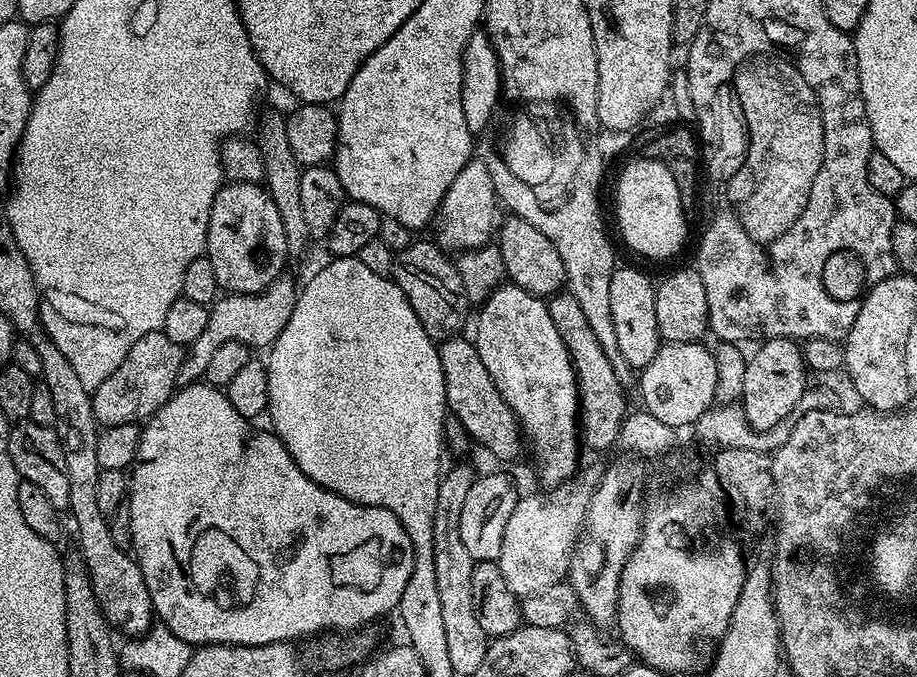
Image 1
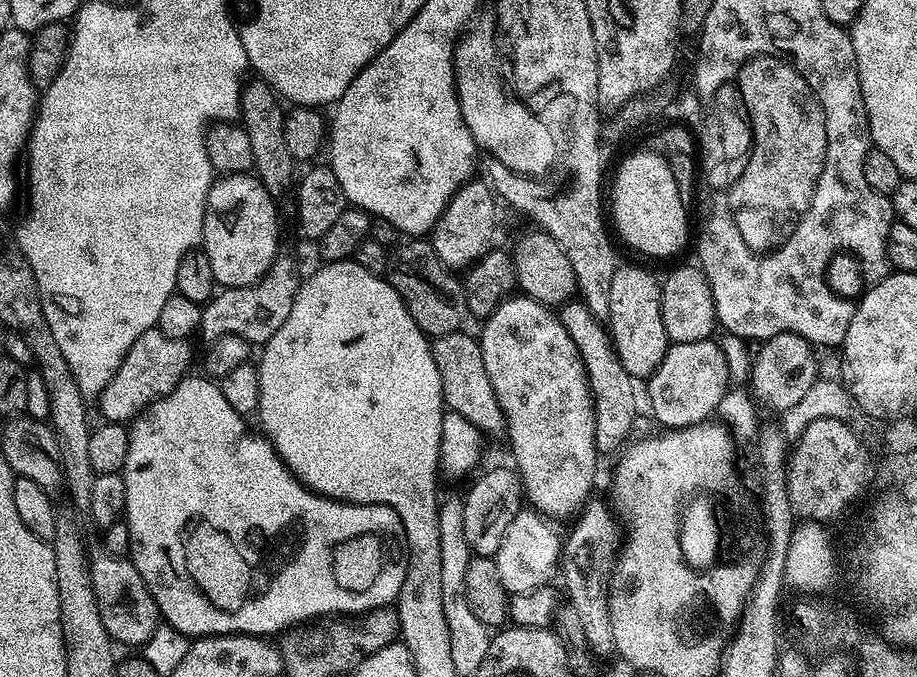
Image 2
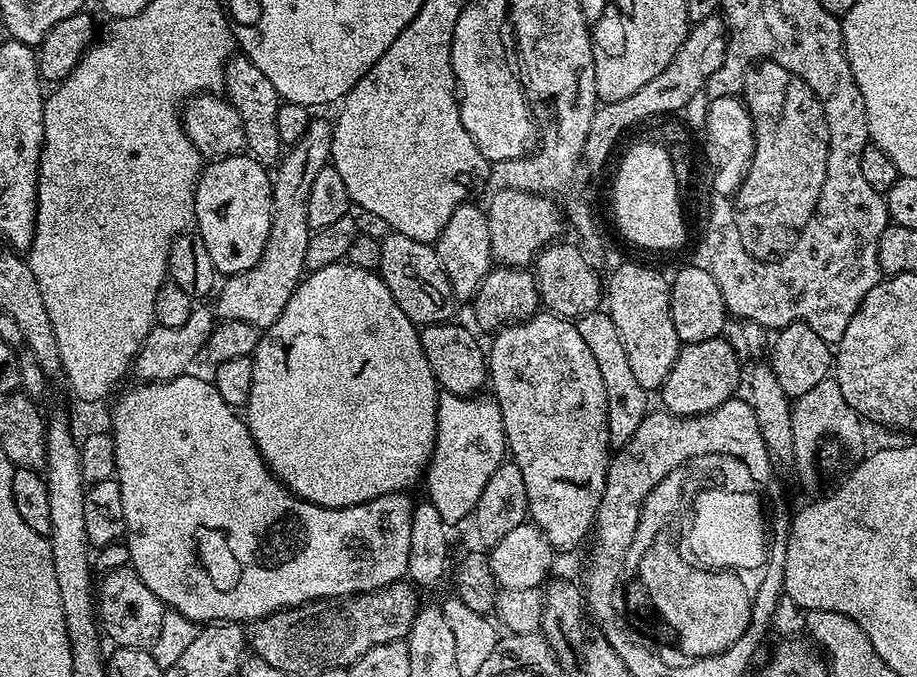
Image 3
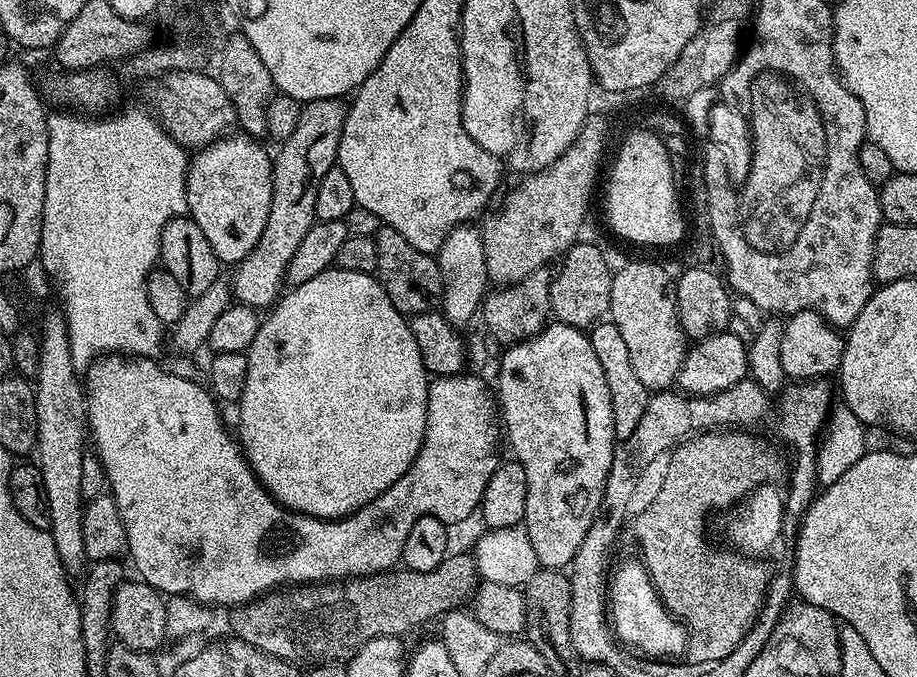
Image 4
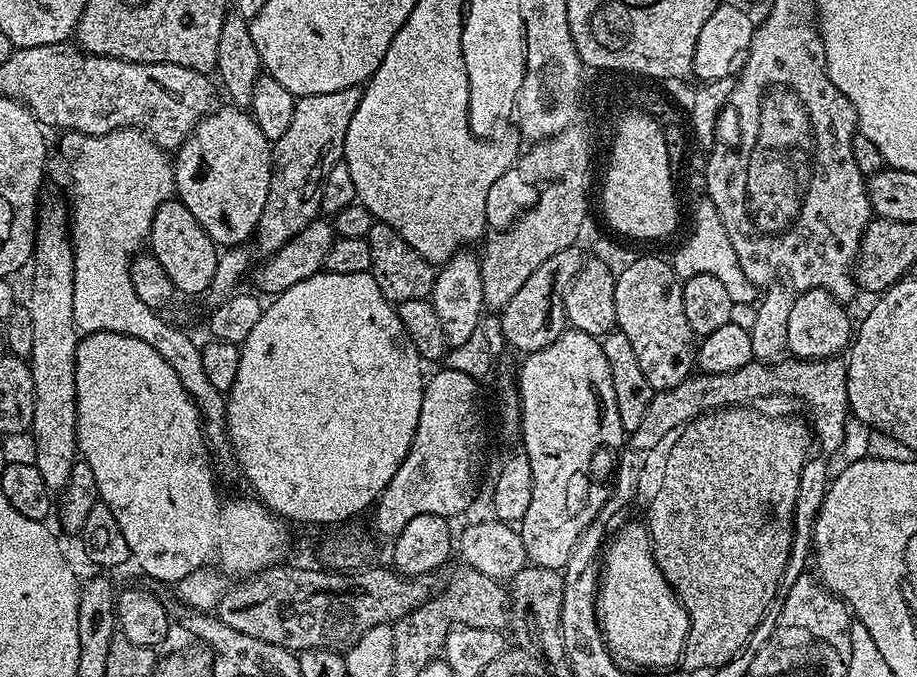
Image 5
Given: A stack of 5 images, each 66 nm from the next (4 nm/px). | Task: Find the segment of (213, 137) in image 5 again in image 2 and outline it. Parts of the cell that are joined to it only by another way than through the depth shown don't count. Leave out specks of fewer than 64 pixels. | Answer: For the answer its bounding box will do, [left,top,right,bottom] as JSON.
[202,174,277,288]

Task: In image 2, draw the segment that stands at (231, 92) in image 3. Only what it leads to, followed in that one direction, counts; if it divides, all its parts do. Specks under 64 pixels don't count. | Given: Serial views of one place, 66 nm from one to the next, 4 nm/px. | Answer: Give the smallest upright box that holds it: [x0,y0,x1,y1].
[240,78,296,198]

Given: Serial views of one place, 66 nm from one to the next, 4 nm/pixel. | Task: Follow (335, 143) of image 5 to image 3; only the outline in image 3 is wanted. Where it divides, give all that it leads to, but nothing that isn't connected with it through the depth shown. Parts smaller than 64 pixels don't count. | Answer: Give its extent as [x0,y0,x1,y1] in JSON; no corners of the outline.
[214,118,332,330]

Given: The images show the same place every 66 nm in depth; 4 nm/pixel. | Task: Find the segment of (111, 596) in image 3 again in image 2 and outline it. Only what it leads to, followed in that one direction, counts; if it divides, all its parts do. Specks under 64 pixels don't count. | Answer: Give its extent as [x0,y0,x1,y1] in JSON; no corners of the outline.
[90,554,162,646]

